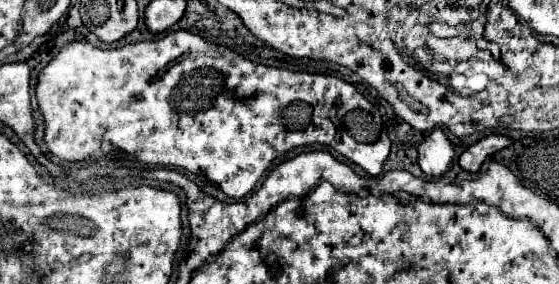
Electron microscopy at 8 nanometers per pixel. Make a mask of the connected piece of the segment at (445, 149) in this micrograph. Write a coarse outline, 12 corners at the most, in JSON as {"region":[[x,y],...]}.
{"region":[[443,130],[419,144],[417,164],[427,176],[441,176],[453,160]]}

